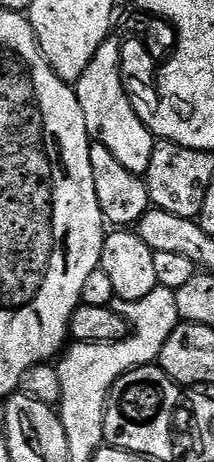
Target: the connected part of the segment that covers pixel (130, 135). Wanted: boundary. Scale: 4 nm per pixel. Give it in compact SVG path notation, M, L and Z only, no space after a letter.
M108 38L97 49L81 77L75 83L75 91L79 98L79 106L83 106L83 118L87 122L90 141L107 146L111 155L131 174L144 177L145 171L151 166L151 154L155 137L139 118L125 90L121 77L121 46L120 39Z

